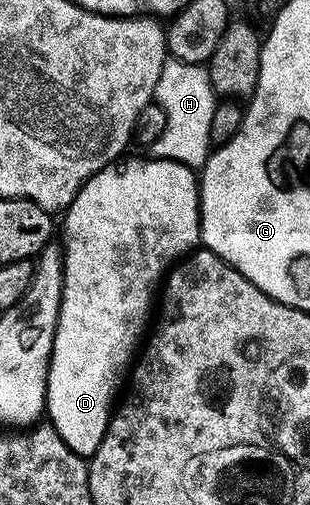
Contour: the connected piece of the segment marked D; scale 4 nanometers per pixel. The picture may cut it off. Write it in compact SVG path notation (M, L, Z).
M131 156L127 159L117 159L102 171L98 171L94 174L93 177L80 188L78 195L72 200L72 204L68 206L62 217L62 220L64 220L64 241L62 240L62 248L64 251L64 286L62 287L60 318L56 324L56 338L54 339L54 347L52 348L52 362L48 365L46 417L50 424L56 428L58 435L62 435L66 447L70 447L75 453L85 459L91 458L106 435L108 421L112 418L114 412L114 402L117 400L118 394L125 384L126 374L129 372L130 366L133 364L134 358L138 353L136 344L139 343L140 336L142 336L142 341L146 330L149 328L150 317L148 321L148 312L150 312L151 309L153 312L154 309L154 301L152 305L152 292L154 292L155 289L157 292L157 290L161 288L166 274L181 260L181 258L193 252L193 250L201 244L200 191L198 188L197 174L177 161L158 161L155 159L139 161L136 157L130 157Z

